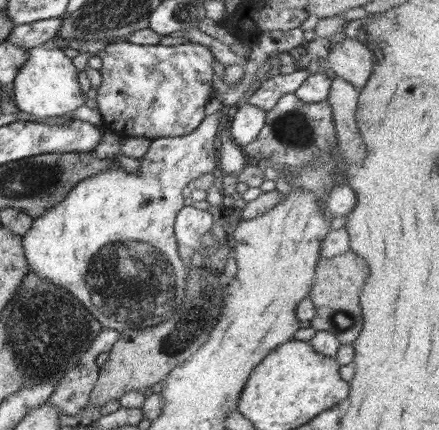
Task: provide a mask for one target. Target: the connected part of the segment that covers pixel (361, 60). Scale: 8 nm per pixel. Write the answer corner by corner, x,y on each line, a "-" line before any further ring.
341,37
331,41
326,64
337,77
361,89
372,73
375,53
356,38

